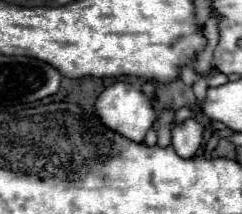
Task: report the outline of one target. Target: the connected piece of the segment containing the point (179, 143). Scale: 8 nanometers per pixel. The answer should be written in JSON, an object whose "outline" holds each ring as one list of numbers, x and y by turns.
{"outline":[[186,119,172,129,172,147,184,159,196,155,202,145,202,131,204,127,196,119]]}

